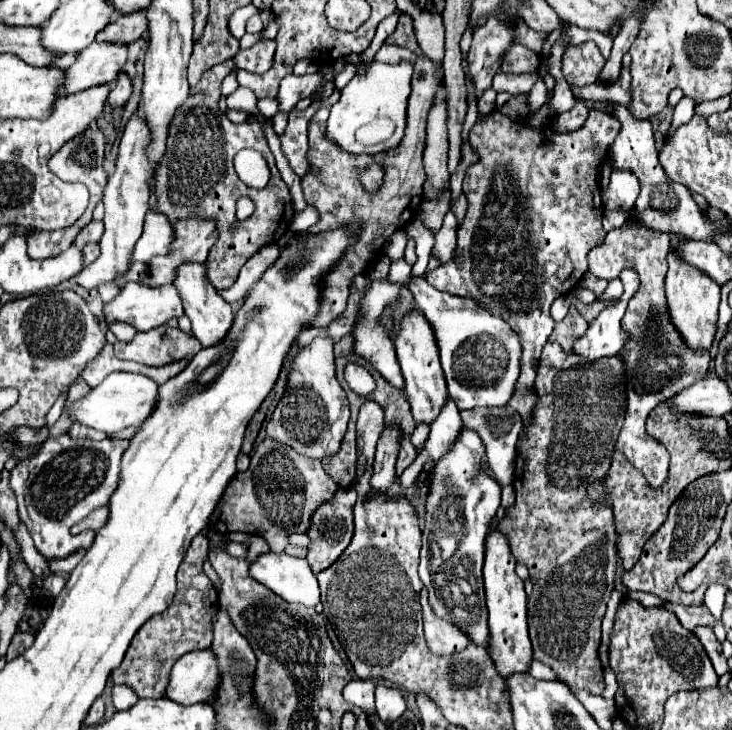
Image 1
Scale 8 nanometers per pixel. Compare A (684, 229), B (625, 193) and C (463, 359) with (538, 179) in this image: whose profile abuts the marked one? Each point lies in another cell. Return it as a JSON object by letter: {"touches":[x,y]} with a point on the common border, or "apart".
{"A":{"touches":[616,119]},"B":{"touches":[601,199]},"C":{"touches":[491,314]}}

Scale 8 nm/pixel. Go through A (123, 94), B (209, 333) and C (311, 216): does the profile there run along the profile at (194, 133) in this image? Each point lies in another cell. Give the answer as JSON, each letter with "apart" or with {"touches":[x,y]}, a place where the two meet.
{"A":"apart","B":{"touches":[209,278]},"C":{"touches":[291,222]}}

